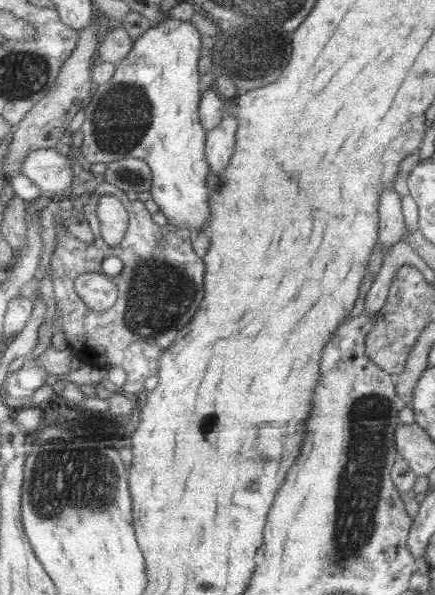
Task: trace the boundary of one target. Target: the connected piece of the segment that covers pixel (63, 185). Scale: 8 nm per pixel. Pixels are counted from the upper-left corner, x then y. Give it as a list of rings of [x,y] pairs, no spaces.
[[[57,148],[41,149],[27,157],[22,173],[33,179],[45,196],[69,194],[75,183],[73,162],[68,155],[59,153]]]

